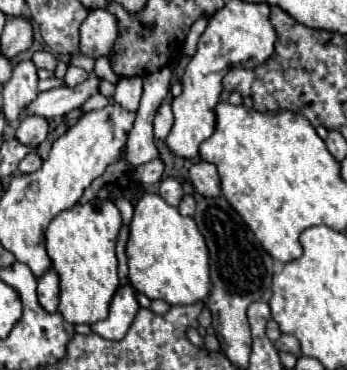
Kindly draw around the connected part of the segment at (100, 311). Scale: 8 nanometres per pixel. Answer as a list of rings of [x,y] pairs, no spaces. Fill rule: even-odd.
[[[90,201],[88,205],[74,205],[72,209],[56,215],[46,229],[46,247],[54,269],[60,275],[60,307],[58,311],[72,325],[98,323],[108,317],[110,301],[118,289],[118,259],[116,259],[116,239],[122,229],[122,217],[112,201]]]

